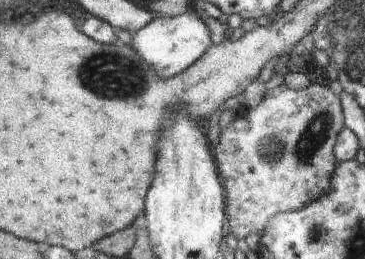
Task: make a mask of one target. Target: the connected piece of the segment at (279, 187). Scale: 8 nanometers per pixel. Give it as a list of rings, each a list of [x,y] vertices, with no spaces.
[[[317,83],[310,84],[304,89],[290,91],[286,85],[274,87],[266,90],[261,103],[254,108],[243,107],[237,114],[236,119],[232,121],[220,132],[220,141],[216,146],[216,163],[219,164],[219,173],[223,177],[224,187],[227,189],[227,215],[229,233],[232,233],[236,239],[245,239],[250,233],[259,233],[267,229],[267,223],[274,218],[280,211],[302,210],[303,207],[310,206],[312,202],[328,195],[331,191],[332,178],[334,177],[335,167],[338,160],[335,158],[335,143],[338,141],[340,130],[344,127],[342,123],[342,109],[340,109],[340,97],[330,90],[330,86],[323,86]]]

